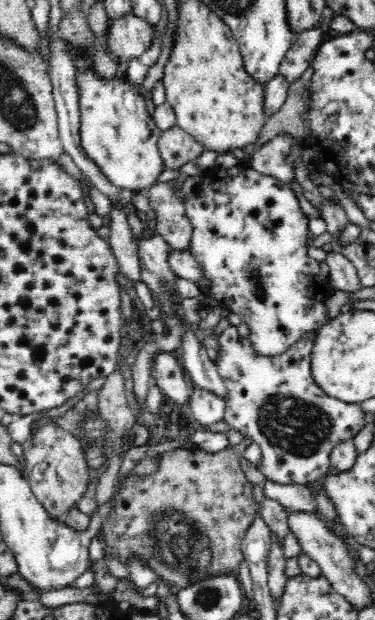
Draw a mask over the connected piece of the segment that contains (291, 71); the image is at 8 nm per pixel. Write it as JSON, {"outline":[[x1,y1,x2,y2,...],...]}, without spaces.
{"outline":[[318,27,299,33,297,37,294,37,293,46,287,51,278,74,285,78,289,85,303,77,303,73,312,66,314,56,324,42,323,31]]}

